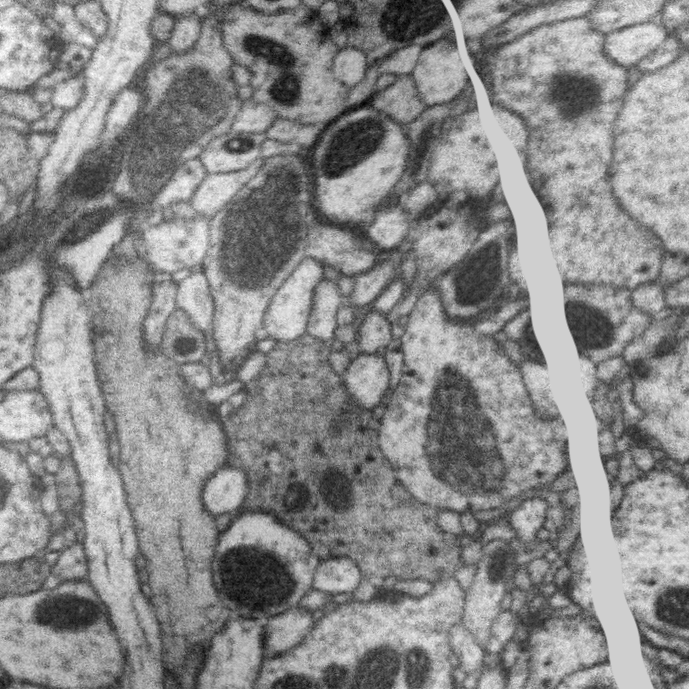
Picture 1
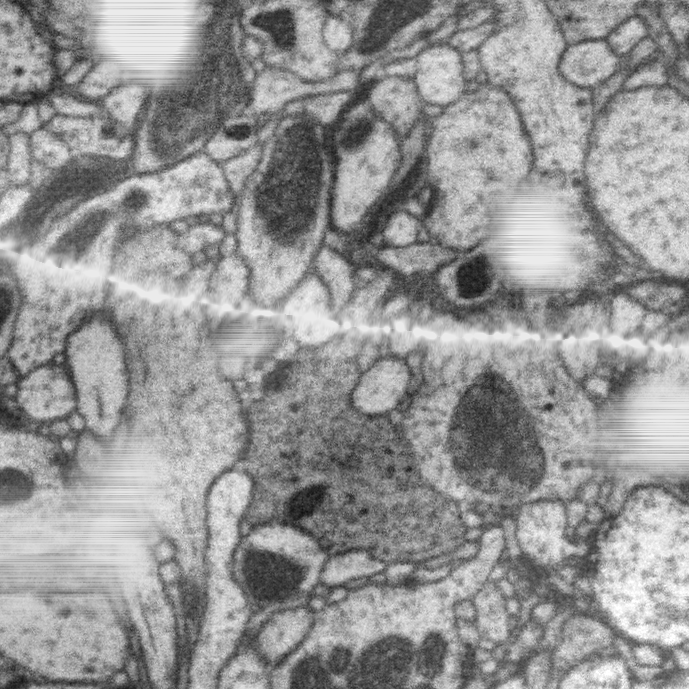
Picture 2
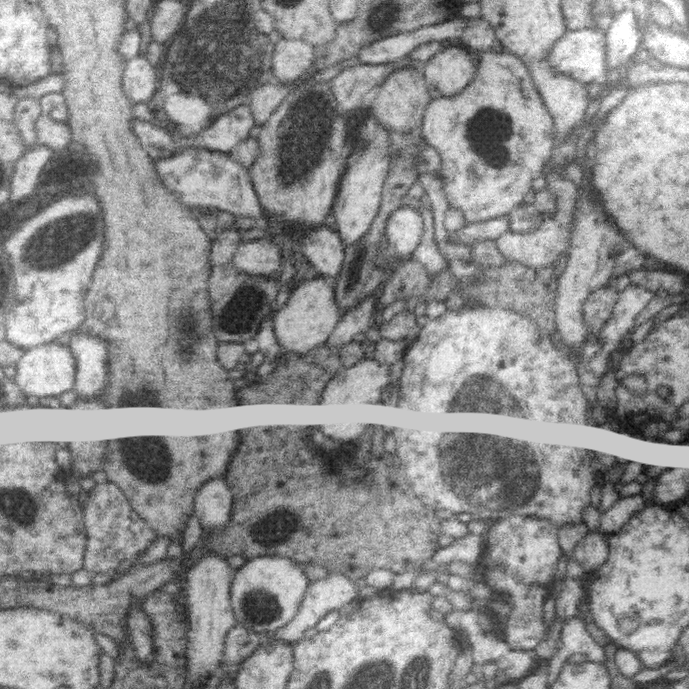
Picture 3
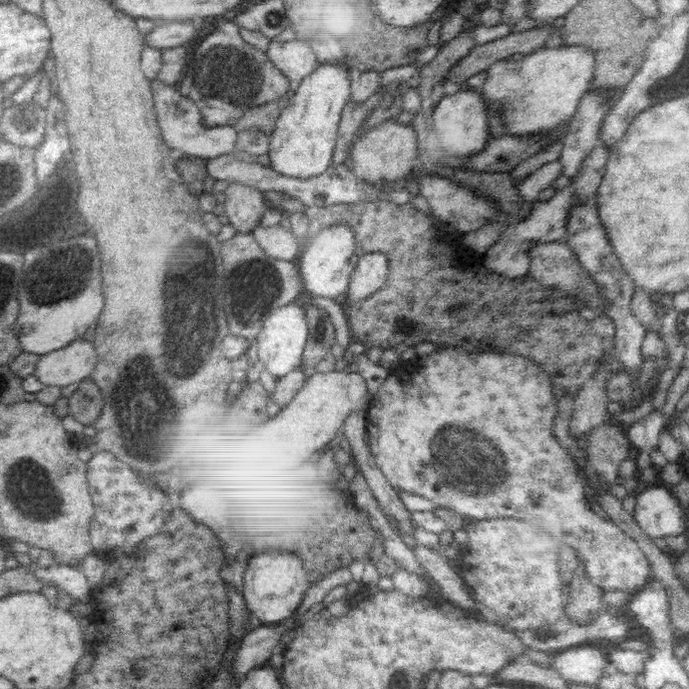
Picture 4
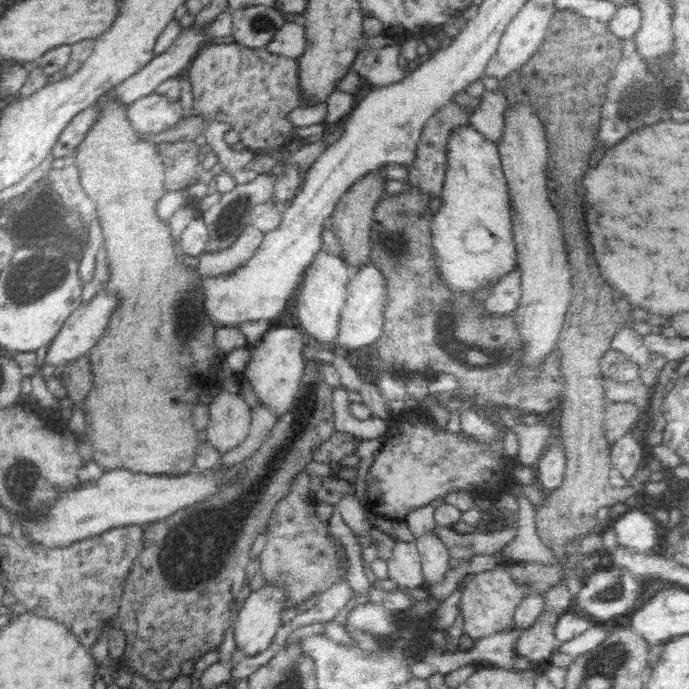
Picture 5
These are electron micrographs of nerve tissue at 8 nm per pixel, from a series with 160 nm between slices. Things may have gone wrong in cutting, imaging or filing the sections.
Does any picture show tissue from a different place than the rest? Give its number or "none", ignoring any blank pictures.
none

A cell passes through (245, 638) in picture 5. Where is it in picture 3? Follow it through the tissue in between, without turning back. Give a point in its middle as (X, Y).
(266, 594)

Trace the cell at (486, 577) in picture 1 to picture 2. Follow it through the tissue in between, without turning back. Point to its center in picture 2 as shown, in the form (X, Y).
(493, 622)

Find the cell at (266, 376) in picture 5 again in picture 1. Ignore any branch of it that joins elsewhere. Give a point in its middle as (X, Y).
(289, 313)

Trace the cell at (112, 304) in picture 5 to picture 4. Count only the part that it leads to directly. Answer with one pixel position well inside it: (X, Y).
(71, 365)

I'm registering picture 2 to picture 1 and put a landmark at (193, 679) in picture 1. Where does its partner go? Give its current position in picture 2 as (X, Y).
(213, 667)

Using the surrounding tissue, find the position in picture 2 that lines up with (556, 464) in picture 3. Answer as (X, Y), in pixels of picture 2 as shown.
(566, 456)

